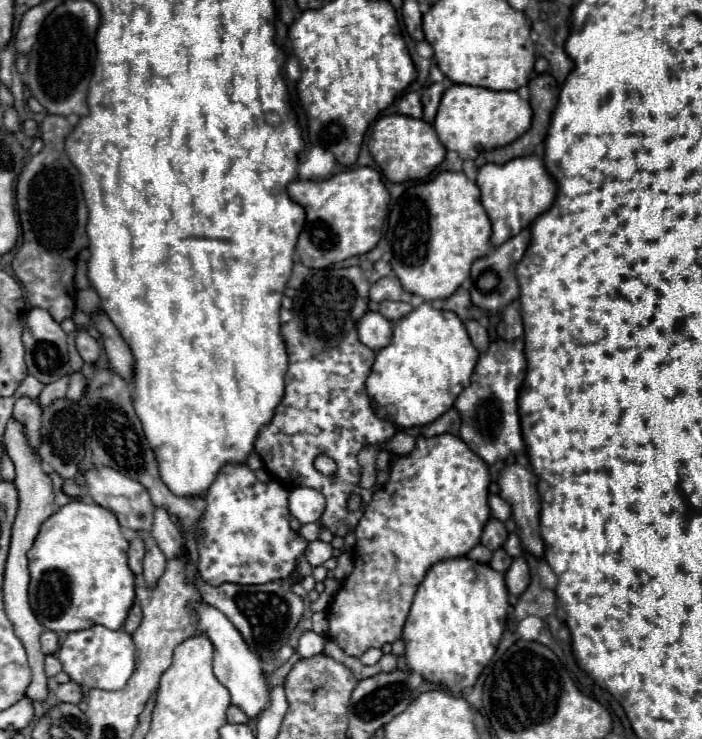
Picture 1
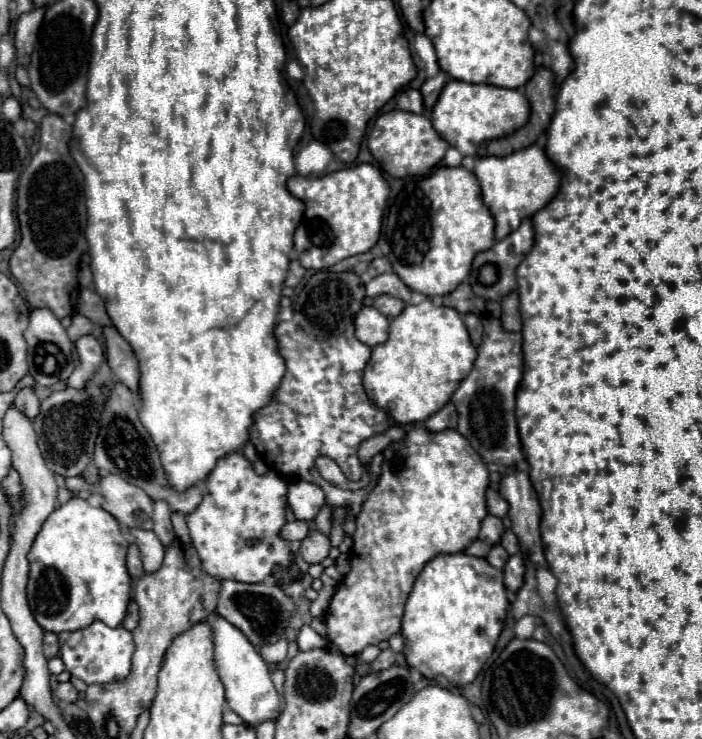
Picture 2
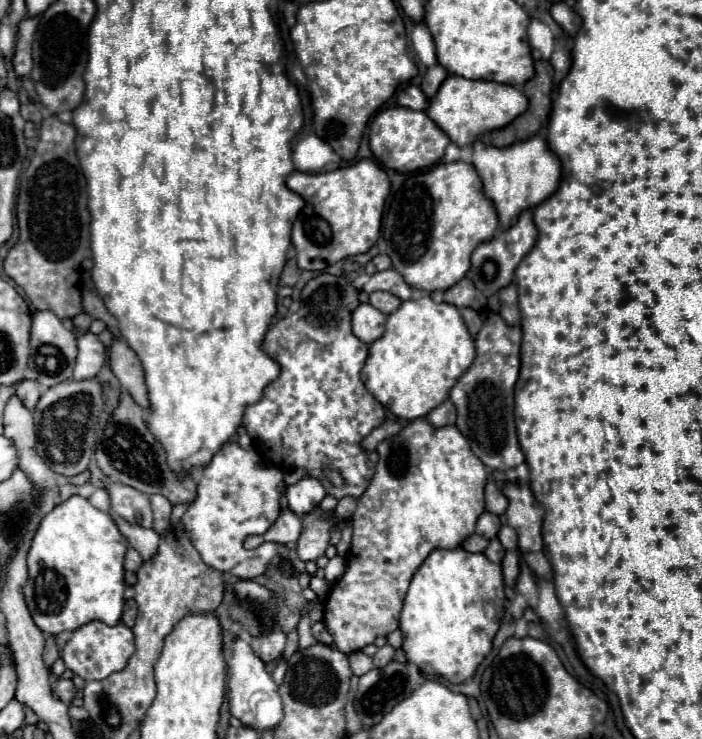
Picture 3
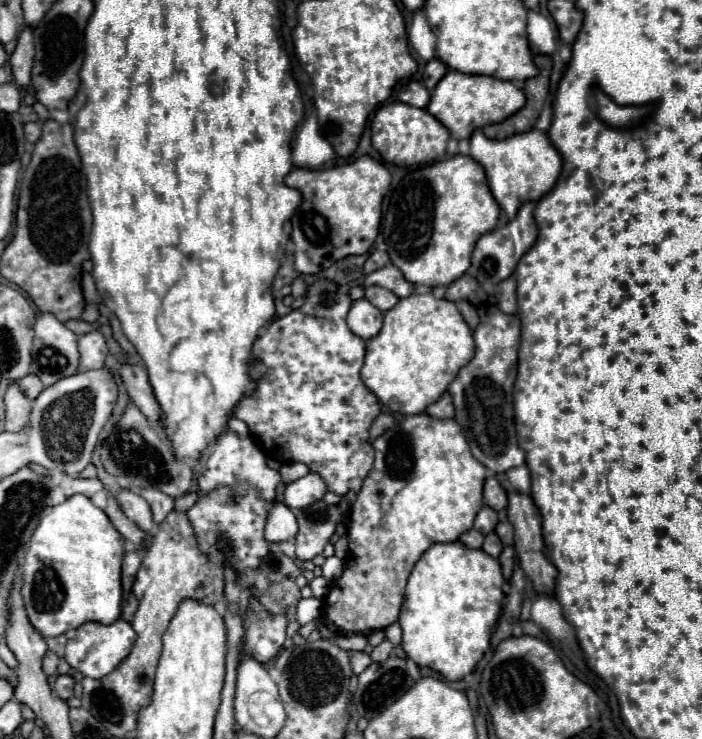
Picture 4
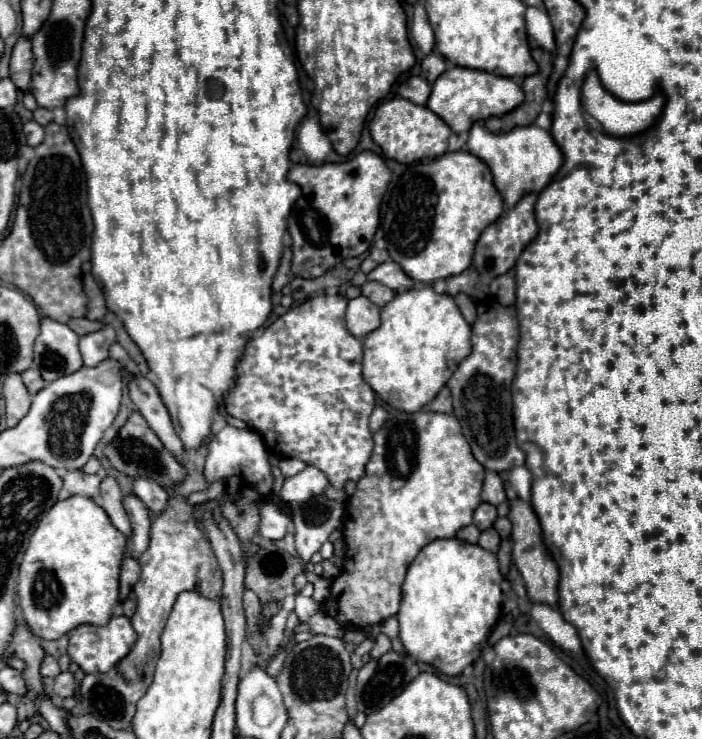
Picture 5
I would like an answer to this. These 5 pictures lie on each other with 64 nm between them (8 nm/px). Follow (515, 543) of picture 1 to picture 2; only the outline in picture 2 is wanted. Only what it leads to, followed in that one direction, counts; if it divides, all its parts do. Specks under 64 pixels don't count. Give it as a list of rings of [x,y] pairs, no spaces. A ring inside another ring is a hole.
[[[506,530],[506,532],[502,534],[502,538],[500,538],[500,544],[504,546],[504,550],[506,550],[508,554],[518,554],[518,552],[520,552],[518,538],[516,538],[516,534],[514,534],[512,530]]]

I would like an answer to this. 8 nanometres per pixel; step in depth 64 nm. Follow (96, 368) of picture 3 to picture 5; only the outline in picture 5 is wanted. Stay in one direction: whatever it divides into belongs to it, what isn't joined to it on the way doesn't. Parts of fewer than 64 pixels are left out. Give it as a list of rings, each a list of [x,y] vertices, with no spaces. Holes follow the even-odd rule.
[[[106,324],[98,332],[82,336],[80,338],[80,354],[84,358],[84,366],[96,366],[104,358],[108,358],[108,348],[114,342],[116,342],[116,330],[110,324]]]

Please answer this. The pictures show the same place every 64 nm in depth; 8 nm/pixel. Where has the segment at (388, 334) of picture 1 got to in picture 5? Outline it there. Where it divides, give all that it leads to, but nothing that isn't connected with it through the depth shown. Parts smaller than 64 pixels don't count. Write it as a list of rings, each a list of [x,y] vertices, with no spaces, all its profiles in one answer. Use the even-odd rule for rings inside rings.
[[[364,296],[348,300],[346,328],[352,336],[364,338],[364,334],[376,330],[376,326],[380,326],[380,308],[376,304]]]

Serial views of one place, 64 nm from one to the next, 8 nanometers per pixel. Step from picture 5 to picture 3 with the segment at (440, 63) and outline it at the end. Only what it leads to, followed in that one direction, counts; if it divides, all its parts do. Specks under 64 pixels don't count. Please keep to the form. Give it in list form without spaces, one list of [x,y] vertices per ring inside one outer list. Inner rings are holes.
[[[436,64],[436,66],[428,68],[426,76],[422,78],[422,84],[420,84],[420,88],[426,92],[426,96],[428,96],[428,98],[432,98],[432,96],[436,94],[436,90],[440,88],[440,84],[446,80],[446,76],[448,76],[448,70],[446,70],[444,66]]]

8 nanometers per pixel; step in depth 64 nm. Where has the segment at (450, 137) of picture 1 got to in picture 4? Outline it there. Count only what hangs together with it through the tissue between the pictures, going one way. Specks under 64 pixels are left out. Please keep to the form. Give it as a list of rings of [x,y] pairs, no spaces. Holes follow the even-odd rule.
[[[448,70],[442,80],[432,90],[430,104],[426,110],[436,116],[456,140],[468,140],[474,130],[480,130],[486,124],[502,122],[526,104],[524,92],[508,80],[498,80],[494,76],[464,74],[458,70]]]

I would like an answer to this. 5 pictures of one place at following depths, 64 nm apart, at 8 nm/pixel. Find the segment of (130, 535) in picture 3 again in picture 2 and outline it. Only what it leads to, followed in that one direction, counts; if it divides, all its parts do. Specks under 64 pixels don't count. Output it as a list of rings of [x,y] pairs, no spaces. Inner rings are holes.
[[[130,528],[128,532],[134,536],[134,544],[138,546],[140,554],[142,554],[144,570],[146,572],[156,572],[160,568],[160,564],[162,564],[162,558],[164,558],[162,542],[156,538],[156,534],[152,530]]]

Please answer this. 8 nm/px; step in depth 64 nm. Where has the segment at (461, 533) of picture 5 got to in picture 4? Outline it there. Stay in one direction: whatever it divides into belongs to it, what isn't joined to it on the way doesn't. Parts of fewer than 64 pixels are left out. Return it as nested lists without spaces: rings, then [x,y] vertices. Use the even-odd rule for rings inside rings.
[[[468,530],[468,532],[464,532],[462,536],[460,536],[460,542],[462,544],[466,544],[468,548],[480,548],[482,546],[482,542],[484,542],[484,536],[478,532],[478,530]]]

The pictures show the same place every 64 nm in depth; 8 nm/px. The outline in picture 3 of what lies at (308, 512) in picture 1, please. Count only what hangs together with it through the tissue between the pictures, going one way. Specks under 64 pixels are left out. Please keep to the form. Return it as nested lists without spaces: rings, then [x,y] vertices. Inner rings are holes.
[[[306,476],[300,482],[296,482],[296,484],[286,488],[288,506],[298,516],[302,516],[302,514],[310,512],[314,506],[318,506],[324,496],[326,496],[326,490],[320,484],[320,480],[318,478],[310,478],[310,476]]]

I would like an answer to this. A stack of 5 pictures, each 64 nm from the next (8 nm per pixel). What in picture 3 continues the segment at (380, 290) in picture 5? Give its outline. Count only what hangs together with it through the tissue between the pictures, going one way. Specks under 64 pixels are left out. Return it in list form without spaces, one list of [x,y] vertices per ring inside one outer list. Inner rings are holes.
[[[378,290],[378,292],[370,294],[370,304],[384,314],[392,314],[392,310],[396,310],[396,306],[400,306],[400,298],[396,298],[394,294]]]

